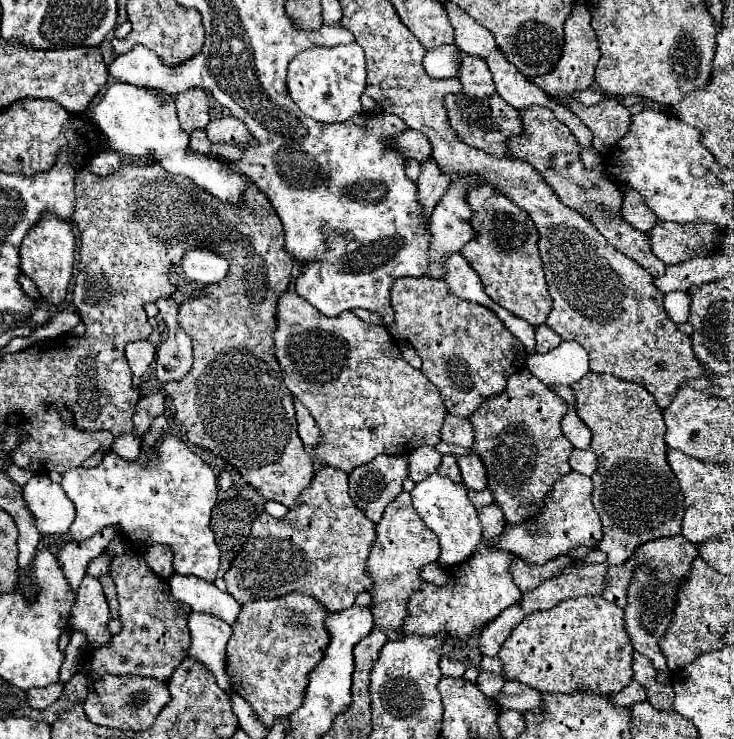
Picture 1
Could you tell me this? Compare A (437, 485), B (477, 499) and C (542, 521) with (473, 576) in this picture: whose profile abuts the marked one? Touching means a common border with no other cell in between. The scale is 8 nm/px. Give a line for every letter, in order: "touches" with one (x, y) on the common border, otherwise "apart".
A: touches (476, 545)
B: touches (485, 506)
C: touches (505, 549)

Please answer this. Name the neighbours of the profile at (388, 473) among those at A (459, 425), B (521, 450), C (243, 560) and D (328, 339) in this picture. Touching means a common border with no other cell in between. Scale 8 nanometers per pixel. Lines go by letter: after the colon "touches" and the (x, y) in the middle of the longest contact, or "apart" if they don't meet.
A: apart
B: apart
C: touches (355, 503)
D: touches (376, 457)

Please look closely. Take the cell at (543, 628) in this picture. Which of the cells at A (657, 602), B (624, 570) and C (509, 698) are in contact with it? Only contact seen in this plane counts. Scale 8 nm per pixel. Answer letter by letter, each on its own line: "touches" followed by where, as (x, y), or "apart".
A: touches (628, 631)
B: touches (612, 602)
C: touches (524, 684)

